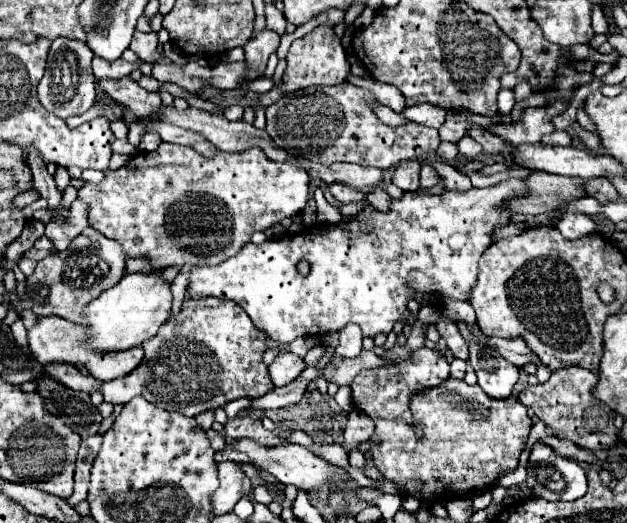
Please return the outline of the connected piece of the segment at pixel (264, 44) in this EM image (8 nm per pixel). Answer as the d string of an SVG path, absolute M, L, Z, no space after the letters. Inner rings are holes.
M263 29L255 39L245 43L245 47L243 47L245 63L249 63L249 67L253 67L253 71L257 71L257 75L253 75L253 79L249 79L249 83L265 75L269 55L275 53L277 47L279 47L279 35L269 29Z

